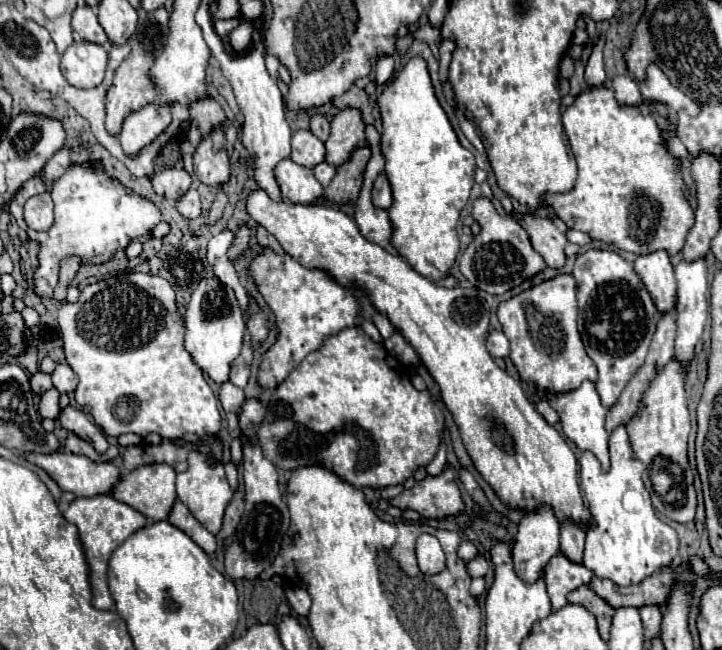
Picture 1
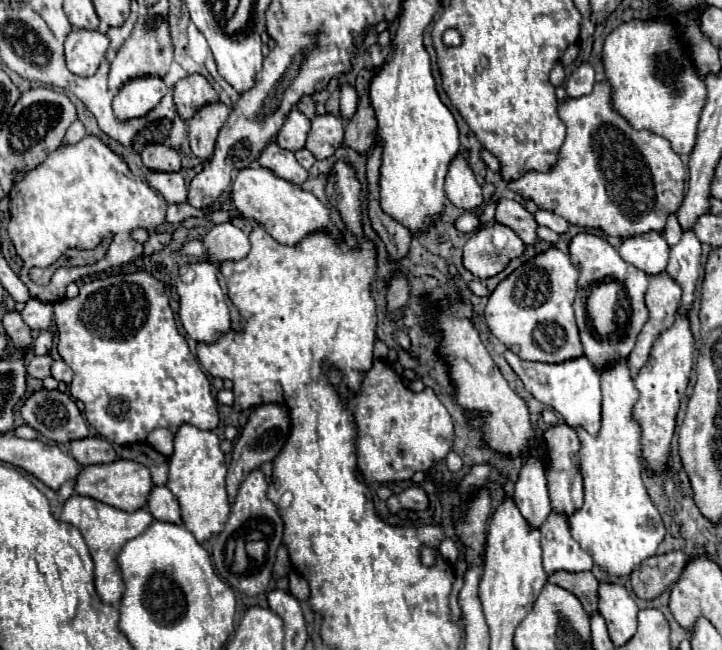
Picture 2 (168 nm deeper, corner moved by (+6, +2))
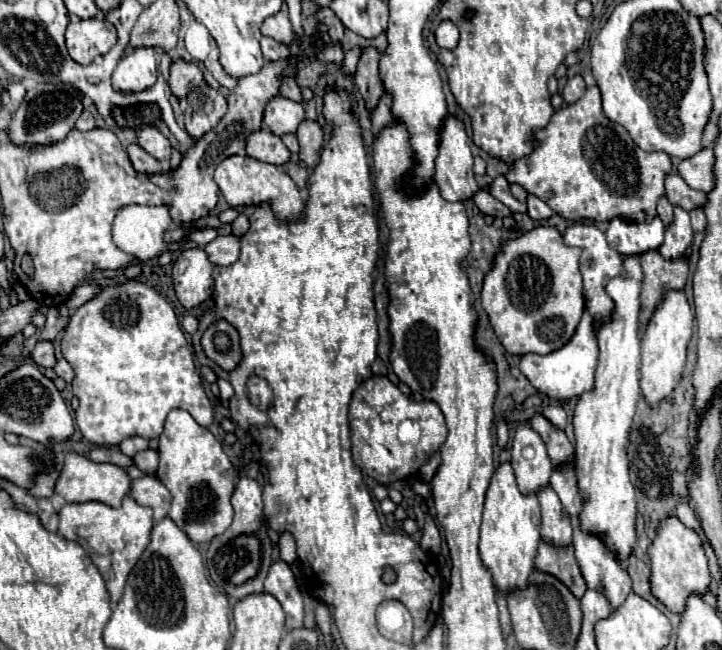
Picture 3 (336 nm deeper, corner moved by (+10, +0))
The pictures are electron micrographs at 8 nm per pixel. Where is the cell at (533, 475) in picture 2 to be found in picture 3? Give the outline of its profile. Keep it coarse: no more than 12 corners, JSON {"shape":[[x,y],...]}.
{"shape":[[528,424],[518,426],[512,468],[522,494],[548,486],[552,464]]}

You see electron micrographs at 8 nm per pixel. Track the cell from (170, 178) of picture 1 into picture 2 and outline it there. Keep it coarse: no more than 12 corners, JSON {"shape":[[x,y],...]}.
{"shape":[[146,144],[142,162],[160,172],[180,170],[178,152],[166,144]]}

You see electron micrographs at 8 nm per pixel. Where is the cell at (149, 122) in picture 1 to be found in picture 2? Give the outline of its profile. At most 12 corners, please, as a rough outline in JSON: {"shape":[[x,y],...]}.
{"shape":[[154,74],[114,96],[120,120],[146,116],[168,92]]}

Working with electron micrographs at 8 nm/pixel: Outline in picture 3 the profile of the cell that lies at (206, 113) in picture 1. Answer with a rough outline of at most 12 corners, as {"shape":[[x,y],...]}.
{"shape":[[172,62],[168,84],[178,100],[204,82],[196,64]]}

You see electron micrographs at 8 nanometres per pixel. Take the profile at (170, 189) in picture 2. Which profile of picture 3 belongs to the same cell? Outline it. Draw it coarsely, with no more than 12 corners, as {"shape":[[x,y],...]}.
{"shape":[[138,144],[128,146],[136,172],[154,176],[168,170]]}

